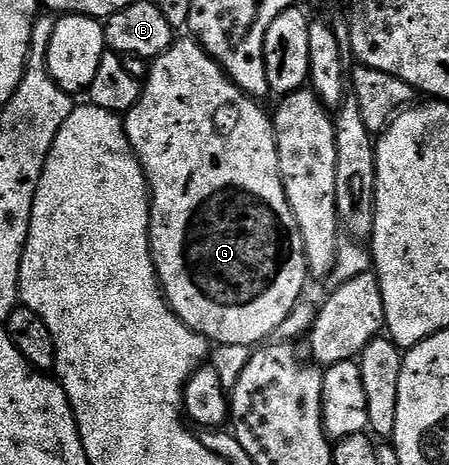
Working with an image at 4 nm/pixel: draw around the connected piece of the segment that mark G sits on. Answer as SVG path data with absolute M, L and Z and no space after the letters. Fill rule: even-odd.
M179 38L160 58L149 64L150 76L145 76L140 101L136 101L132 110L124 115L126 136L144 169L146 183L150 186L150 256L154 259L154 270L158 272L162 293L184 325L203 335L211 344L223 343L226 347L253 348L255 345L265 344L271 338L269 335L293 313L294 306L306 287L306 279L308 280L306 254L296 217L292 217L292 209L288 205L288 197L284 193L280 177L280 161L276 153L271 112L265 111L259 100L244 94L197 39L185 38Z

